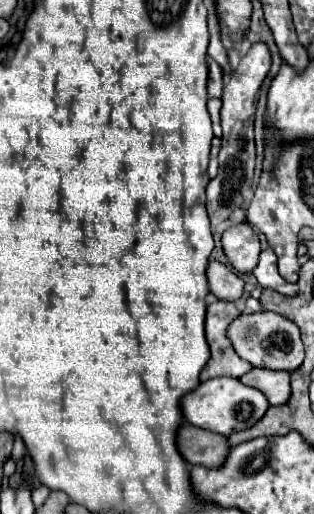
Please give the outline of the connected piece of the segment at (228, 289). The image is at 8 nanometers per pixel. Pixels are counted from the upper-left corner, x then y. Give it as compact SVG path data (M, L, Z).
M209 261L207 267L209 291L223 301L237 301L243 295L243 279L239 279L229 267L219 261Z

